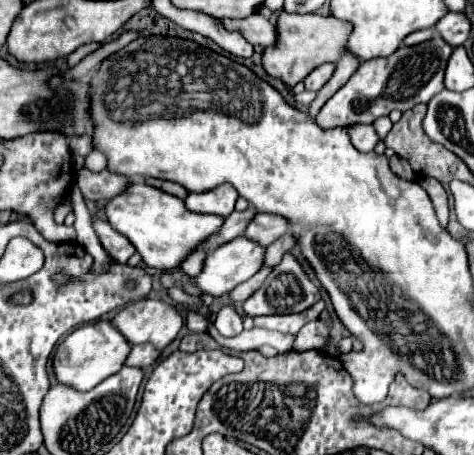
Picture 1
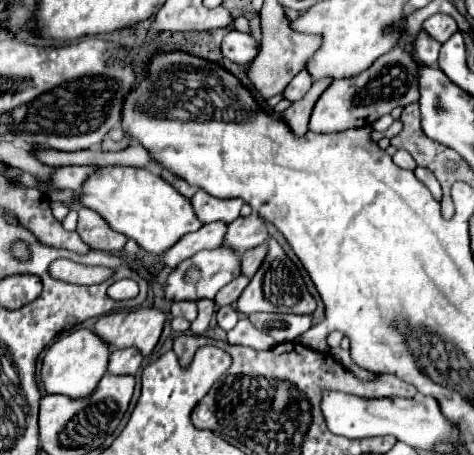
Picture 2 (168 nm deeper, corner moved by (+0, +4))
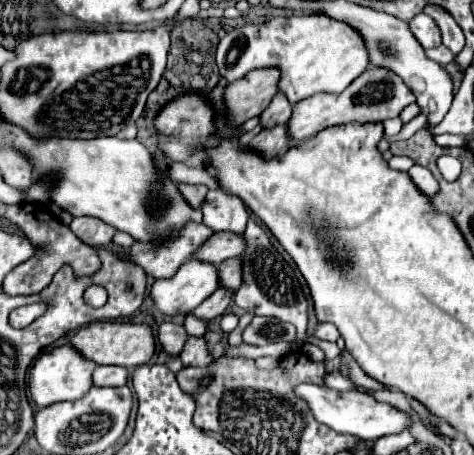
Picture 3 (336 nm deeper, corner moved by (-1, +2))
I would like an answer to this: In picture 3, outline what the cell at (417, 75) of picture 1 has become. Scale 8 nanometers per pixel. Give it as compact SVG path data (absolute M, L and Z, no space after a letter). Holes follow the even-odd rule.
M369 68L359 78L355 78L355 82L351 82L341 94L315 94L311 98L305 98L303 102L297 102L291 120L287 122L289 136L295 142L303 142L329 126L349 122L383 122L387 118L399 116L399 112L413 102L415 96L397 74L387 68Z

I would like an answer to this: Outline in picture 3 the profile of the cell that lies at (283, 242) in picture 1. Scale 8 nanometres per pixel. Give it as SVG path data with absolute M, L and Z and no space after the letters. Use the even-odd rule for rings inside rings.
M231 258L221 262L219 266L219 280L221 286L227 286L229 290L239 290L243 282L243 260L241 258Z

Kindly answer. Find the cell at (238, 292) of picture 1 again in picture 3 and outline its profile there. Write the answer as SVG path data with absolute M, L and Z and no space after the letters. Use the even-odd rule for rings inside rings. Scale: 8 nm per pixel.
M217 288L199 308L195 308L195 316L201 320L213 320L217 316L223 316L225 310L229 308L233 298L233 292L227 288Z

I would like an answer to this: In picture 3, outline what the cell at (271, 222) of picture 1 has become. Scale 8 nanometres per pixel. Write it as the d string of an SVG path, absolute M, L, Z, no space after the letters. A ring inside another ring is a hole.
M215 232L201 248L195 258L211 264L221 264L223 260L237 258L243 254L247 248L247 242L241 234L231 234L231 232Z

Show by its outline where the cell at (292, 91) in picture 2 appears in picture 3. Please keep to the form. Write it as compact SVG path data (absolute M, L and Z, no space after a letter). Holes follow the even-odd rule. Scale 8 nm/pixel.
M279 92L273 102L263 110L261 114L261 124L263 126L275 126L275 124L283 124L291 118L293 114L293 104L287 100L287 96L283 92Z

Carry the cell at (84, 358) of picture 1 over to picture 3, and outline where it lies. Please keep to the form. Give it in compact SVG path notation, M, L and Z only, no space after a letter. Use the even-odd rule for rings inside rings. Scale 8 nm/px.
M69 342L63 344L63 346L49 348L47 352L43 352L37 358L37 362L33 364L33 368L29 372L29 390L31 390L35 404L39 408L45 408L45 406L55 404L59 400L79 400L79 398L83 398L93 386L93 370L95 368L97 368L95 362L83 358L83 354Z

